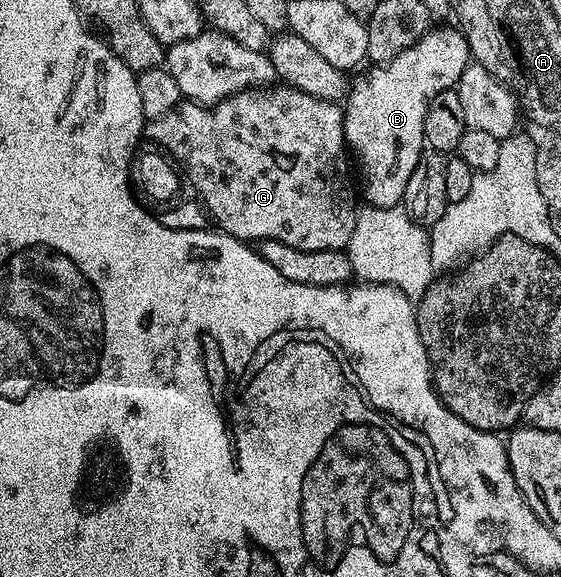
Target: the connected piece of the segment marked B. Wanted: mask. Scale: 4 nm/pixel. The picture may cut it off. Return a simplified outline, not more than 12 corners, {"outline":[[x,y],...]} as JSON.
{"outline":[[457,27],[370,66],[344,101],[369,206],[397,208],[428,102],[471,63]]}

